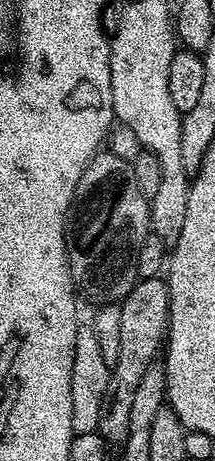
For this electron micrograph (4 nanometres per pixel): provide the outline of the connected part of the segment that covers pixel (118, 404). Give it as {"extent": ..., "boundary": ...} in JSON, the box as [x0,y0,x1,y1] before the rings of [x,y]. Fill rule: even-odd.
{"extent":[98,276,171,443],"boundary":[[[162,276],[147,277],[144,281],[136,280],[126,299],[118,306],[119,338],[118,349],[113,354],[116,365],[110,368],[111,378],[101,403],[101,419],[98,433],[109,443],[122,443],[129,431],[129,407],[133,407],[133,395],[137,383],[156,364],[158,355],[167,339],[167,322],[171,319],[169,291]]]}

